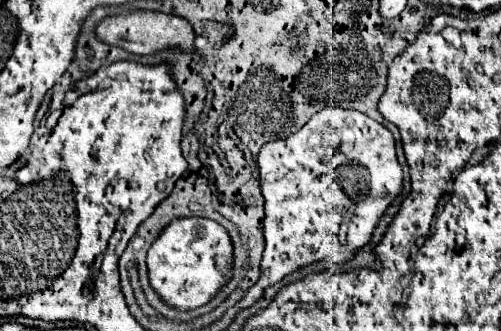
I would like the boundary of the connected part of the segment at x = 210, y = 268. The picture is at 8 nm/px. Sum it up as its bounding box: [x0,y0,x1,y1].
[148,218,234,312]

